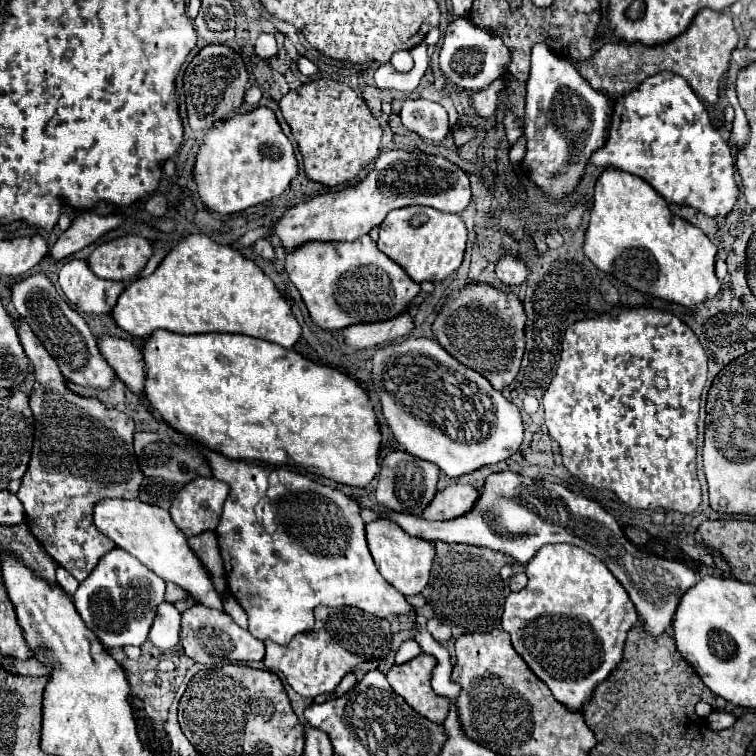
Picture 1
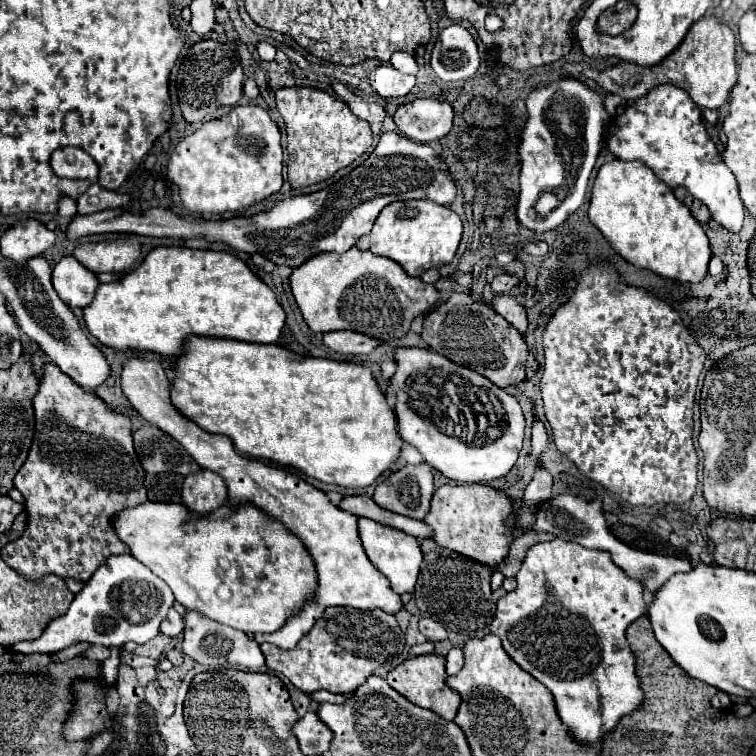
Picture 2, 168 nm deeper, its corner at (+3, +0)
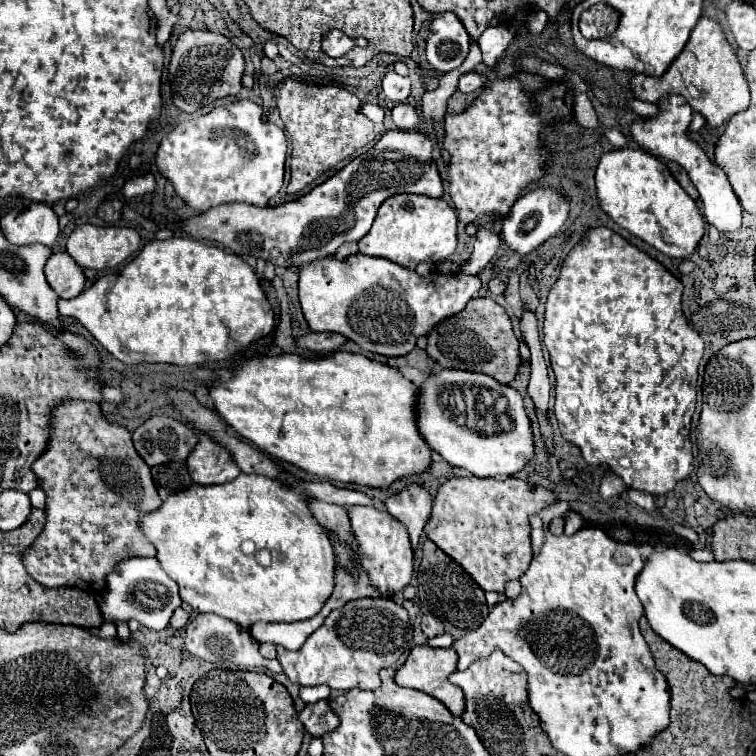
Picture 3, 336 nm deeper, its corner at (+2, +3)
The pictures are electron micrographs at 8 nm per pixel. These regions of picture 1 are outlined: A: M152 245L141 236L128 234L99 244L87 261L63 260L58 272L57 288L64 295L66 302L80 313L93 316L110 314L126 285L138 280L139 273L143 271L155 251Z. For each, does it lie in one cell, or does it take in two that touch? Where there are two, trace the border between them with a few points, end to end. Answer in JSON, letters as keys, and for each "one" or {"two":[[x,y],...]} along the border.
{"A":{"two":[[86,261],[88,267],[96,275],[106,279],[123,281],[126,284]]}}

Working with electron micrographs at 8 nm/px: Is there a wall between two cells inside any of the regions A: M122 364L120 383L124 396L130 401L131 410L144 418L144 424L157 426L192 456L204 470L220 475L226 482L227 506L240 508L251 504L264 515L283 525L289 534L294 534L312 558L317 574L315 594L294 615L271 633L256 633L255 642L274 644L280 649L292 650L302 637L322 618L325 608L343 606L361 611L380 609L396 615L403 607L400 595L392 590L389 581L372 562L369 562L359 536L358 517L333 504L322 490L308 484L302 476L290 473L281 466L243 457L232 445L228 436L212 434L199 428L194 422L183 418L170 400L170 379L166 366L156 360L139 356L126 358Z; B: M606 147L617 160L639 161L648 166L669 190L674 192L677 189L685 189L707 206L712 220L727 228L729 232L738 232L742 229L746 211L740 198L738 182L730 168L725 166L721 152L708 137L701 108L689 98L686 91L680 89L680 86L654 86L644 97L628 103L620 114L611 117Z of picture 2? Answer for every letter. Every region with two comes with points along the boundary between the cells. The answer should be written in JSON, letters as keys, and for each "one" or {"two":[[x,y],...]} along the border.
{"A":"one","B":"one"}

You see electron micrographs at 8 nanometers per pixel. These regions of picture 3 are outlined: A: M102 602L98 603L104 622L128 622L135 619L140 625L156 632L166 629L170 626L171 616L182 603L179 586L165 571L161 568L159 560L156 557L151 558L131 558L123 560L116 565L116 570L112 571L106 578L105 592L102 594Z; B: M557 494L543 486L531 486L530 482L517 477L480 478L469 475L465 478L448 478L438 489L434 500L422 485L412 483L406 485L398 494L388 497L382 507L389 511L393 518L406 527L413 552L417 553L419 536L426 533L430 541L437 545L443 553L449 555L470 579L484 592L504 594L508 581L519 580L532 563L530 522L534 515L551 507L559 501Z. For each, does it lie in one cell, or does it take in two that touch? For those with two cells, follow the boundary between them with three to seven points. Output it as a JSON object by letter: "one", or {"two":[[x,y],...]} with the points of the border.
{"A":"one","B":{"two":[[432,500],[430,514],[423,527],[424,530]]}}

